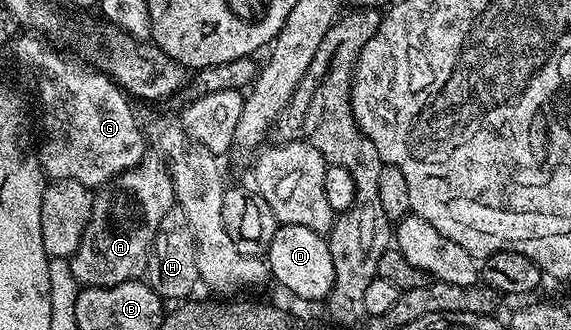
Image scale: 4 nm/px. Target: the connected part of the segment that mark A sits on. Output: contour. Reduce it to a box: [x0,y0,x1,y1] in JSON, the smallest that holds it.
[71,161,175,287]

